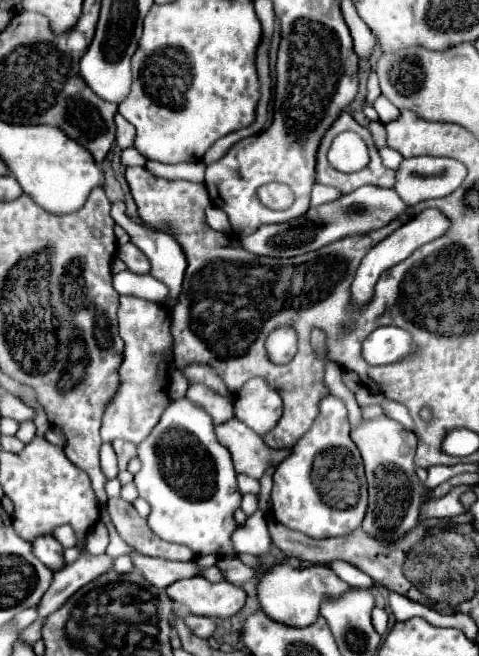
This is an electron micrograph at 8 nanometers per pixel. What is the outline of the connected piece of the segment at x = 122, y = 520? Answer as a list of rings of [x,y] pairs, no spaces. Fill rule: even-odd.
[[[108,498],[106,510],[112,518],[112,524],[116,526],[120,538],[130,544],[132,548],[136,548],[138,552],[144,552],[148,556],[160,556],[160,558],[168,558],[168,560],[194,560],[196,554],[182,546],[182,544],[170,544],[164,542],[162,538],[158,538],[146,524],[146,518],[142,518],[136,508],[128,502],[124,502],[122,498]]]

